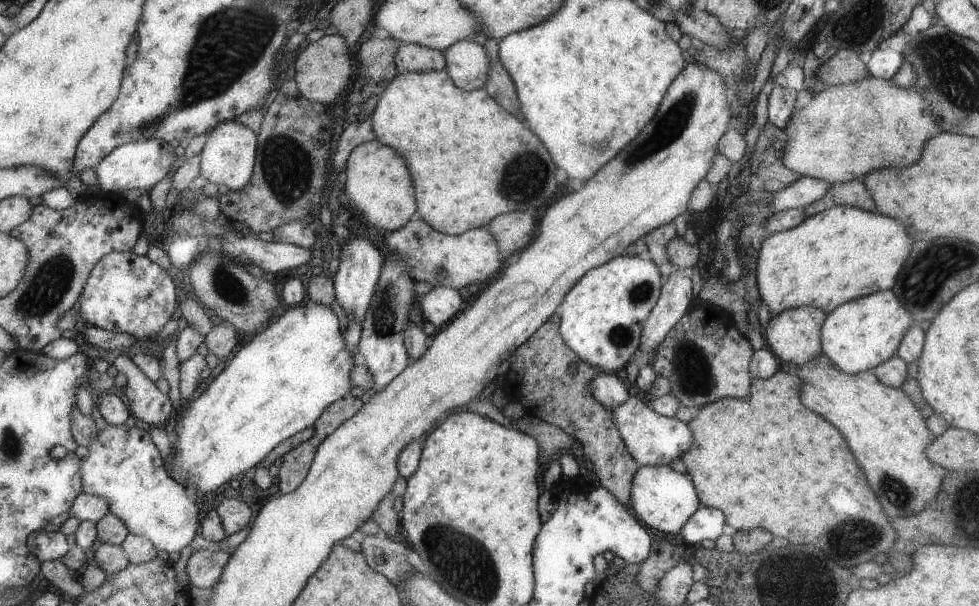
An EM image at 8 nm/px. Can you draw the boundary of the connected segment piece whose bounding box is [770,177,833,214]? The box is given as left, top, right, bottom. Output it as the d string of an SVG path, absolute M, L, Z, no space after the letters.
M800 177L785 189L775 191L770 210L774 213L786 209L804 209L832 186L829 182L814 177Z

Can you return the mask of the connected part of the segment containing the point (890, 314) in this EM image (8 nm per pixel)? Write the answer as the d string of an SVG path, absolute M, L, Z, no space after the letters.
M892 289L846 301L830 311L824 322L821 330L823 353L845 373L856 374L875 369L897 354L900 341L913 322L912 313Z

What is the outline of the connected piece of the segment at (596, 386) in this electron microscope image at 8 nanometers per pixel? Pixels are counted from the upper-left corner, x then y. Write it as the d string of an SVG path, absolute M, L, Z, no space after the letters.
M600 373L589 384L591 395L611 410L624 404L632 395L622 380L615 373Z

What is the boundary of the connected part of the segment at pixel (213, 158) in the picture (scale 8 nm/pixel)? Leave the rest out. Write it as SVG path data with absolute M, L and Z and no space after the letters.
M238 120L224 121L207 137L206 143L199 154L201 156L201 172L207 182L216 183L222 188L238 190L246 187L252 179L254 165L257 160L257 131L239 123Z

